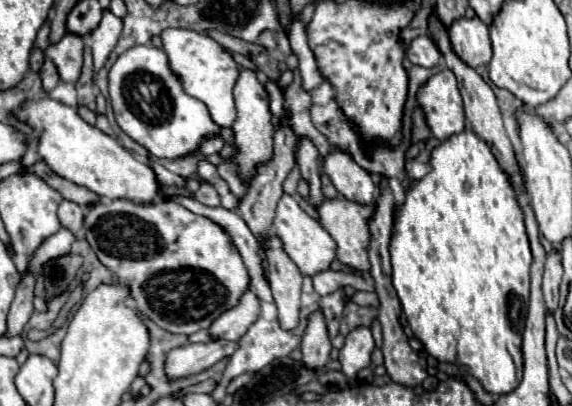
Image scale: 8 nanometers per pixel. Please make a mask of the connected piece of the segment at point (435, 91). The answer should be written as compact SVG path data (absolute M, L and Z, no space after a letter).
M443 68L429 78L419 90L419 104L427 114L427 124L439 142L465 130L463 98L457 88L457 78L449 68Z

